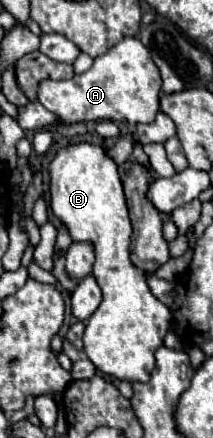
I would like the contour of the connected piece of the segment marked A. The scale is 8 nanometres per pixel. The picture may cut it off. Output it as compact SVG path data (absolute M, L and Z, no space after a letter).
M124 38L120 44L110 48L106 54L94 58L94 66L82 74L76 74L70 80L44 80L38 88L38 102L50 110L58 120L66 124L76 122L98 122L98 120L116 120L116 122L152 122L156 112L160 110L160 86L162 78L158 74L158 68L154 66L154 60L150 58L150 52L138 38Z

